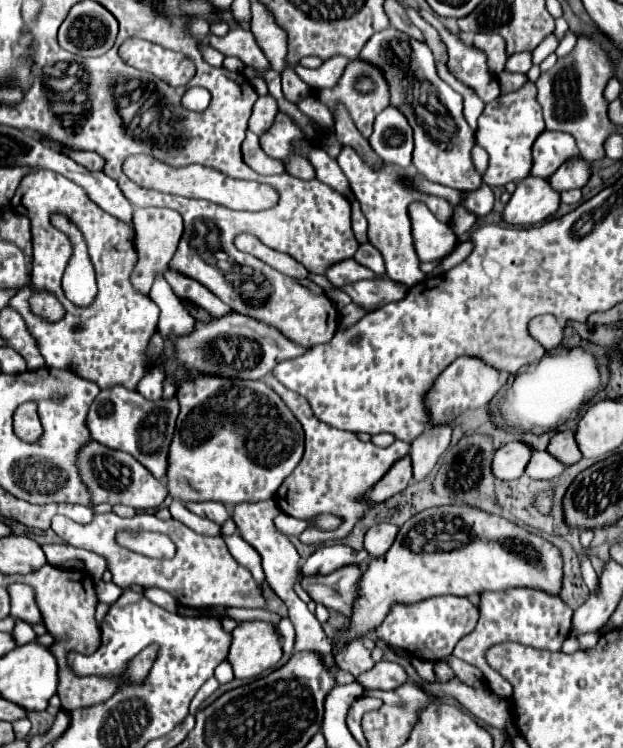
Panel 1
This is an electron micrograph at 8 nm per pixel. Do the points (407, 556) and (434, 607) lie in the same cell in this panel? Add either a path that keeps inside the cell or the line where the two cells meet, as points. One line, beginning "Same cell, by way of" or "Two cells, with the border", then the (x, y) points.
Two cells, with the border (376, 631), (387, 617), (393, 604), (415, 603), (446, 595), (468, 598)

